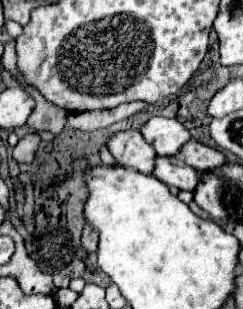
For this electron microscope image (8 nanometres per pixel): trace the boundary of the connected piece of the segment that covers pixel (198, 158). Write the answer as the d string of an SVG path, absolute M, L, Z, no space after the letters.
M191 138L191 142L187 142L187 146L183 146L181 150L181 156L185 158L187 164L191 164L191 168L199 170L199 172L205 172L205 170L213 170L217 166L221 166L225 162L225 156L223 152L211 148L211 146L205 146L197 140Z

